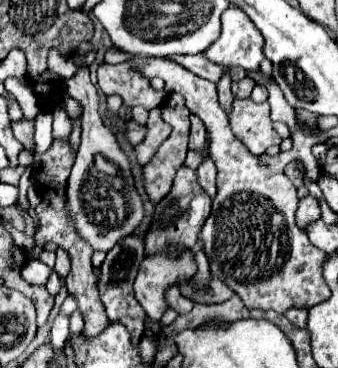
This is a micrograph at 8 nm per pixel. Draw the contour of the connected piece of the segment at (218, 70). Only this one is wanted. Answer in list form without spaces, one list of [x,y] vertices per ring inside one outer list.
[[[172,55],[172,57],[166,57],[166,59],[176,61],[184,69],[188,69],[190,73],[194,73],[202,79],[208,79],[212,83],[218,83],[222,73],[224,73],[224,67],[208,61],[204,55]]]

